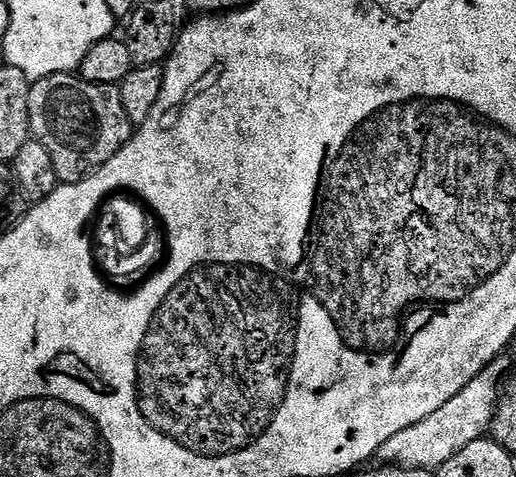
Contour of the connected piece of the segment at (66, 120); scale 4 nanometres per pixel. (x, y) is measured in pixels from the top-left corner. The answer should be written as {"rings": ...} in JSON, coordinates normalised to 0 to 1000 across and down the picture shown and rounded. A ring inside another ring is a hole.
{"rings":[[[141,155],[74,164],[56,182],[56,277],[97,327],[112,384],[155,382],[207,344],[248,302],[260,270],[217,187],[159,172]]]}

